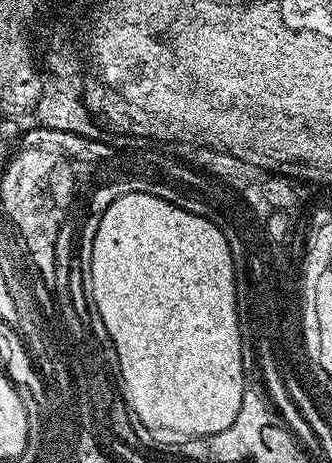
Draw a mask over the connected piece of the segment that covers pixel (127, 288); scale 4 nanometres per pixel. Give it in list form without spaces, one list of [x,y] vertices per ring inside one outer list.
[[[133,193],[122,195],[117,199],[103,214],[97,217],[99,226],[95,229],[95,238],[91,241],[91,253],[89,252],[89,260],[91,262],[91,272],[89,274],[89,291],[93,295],[93,299],[97,303],[97,311],[101,315],[101,323],[105,323],[105,331],[109,331],[108,339],[117,351],[117,359],[123,378],[125,378],[125,395],[129,408],[131,408],[133,417],[143,417],[143,421],[147,421],[147,425],[168,425],[170,429],[184,431],[184,438],[198,439],[201,437],[209,437],[213,433],[220,433],[233,423],[238,413],[241,411],[242,391],[243,391],[243,373],[242,373],[242,355],[241,355],[241,335],[239,334],[238,325],[238,307],[235,305],[235,269],[232,251],[229,243],[225,239],[225,235],[221,235],[221,231],[212,221],[205,219],[201,215],[193,215],[189,211],[185,211],[181,207],[177,207],[173,203],[169,203],[165,199],[157,199],[157,195],[145,195],[144,193]]]

